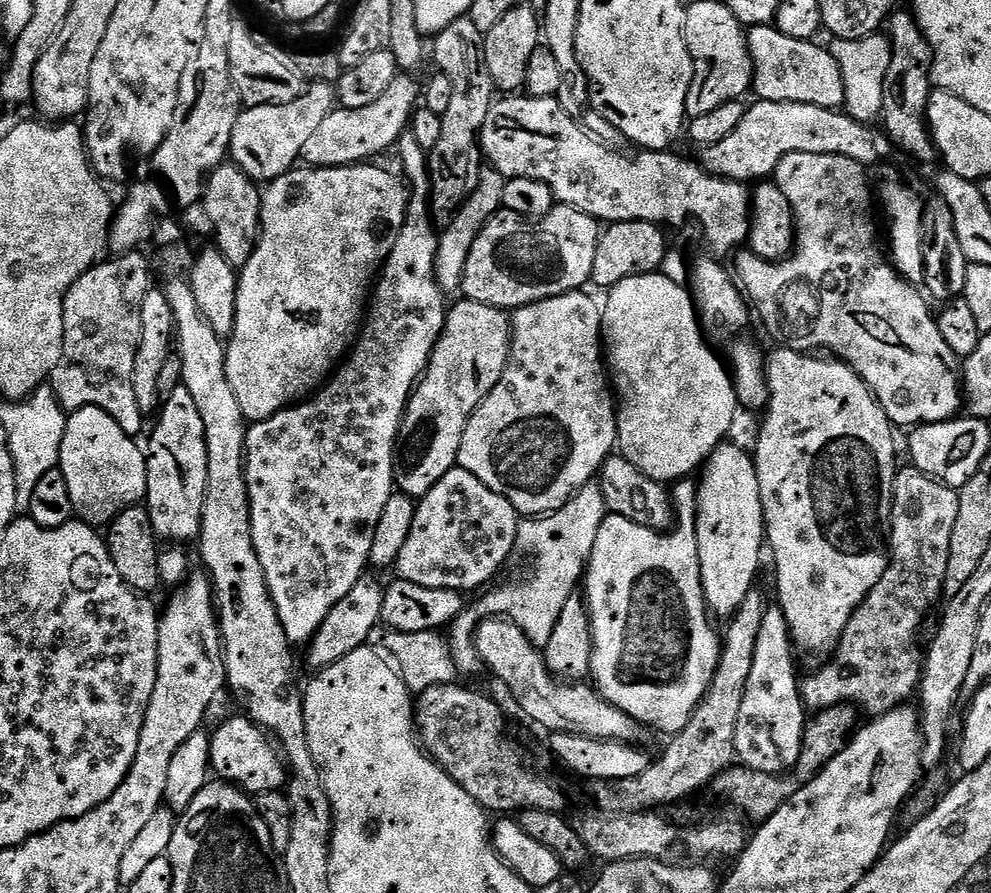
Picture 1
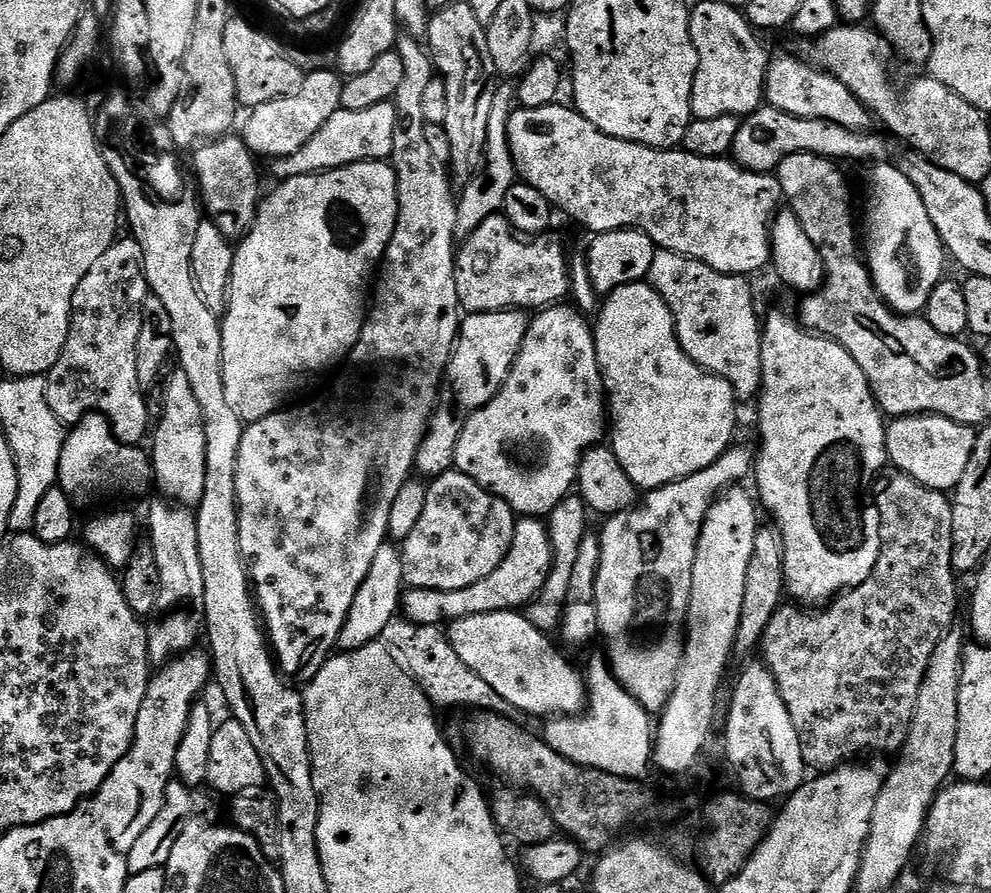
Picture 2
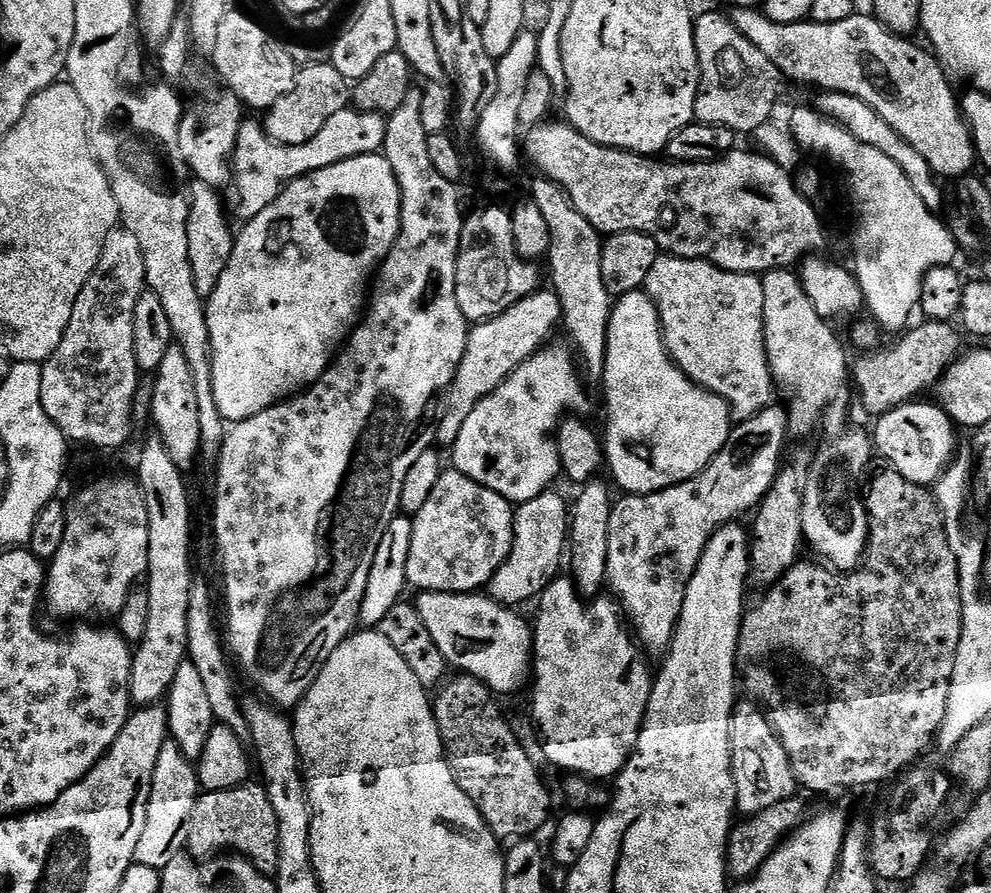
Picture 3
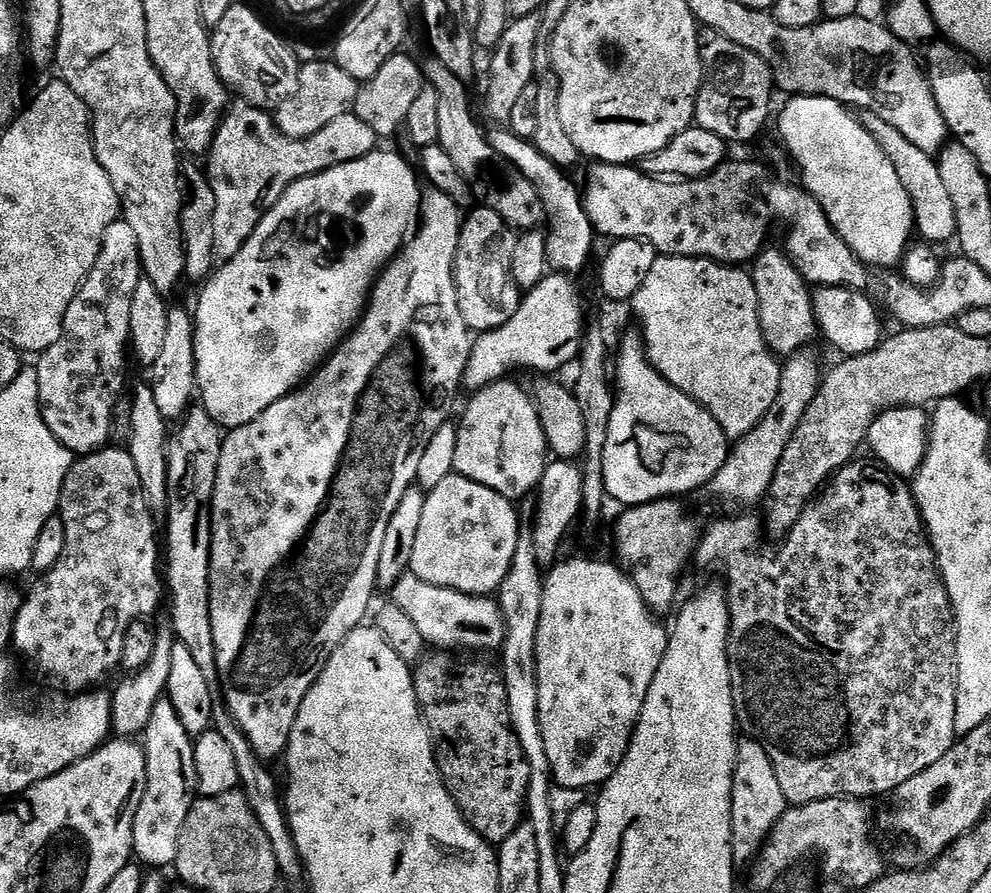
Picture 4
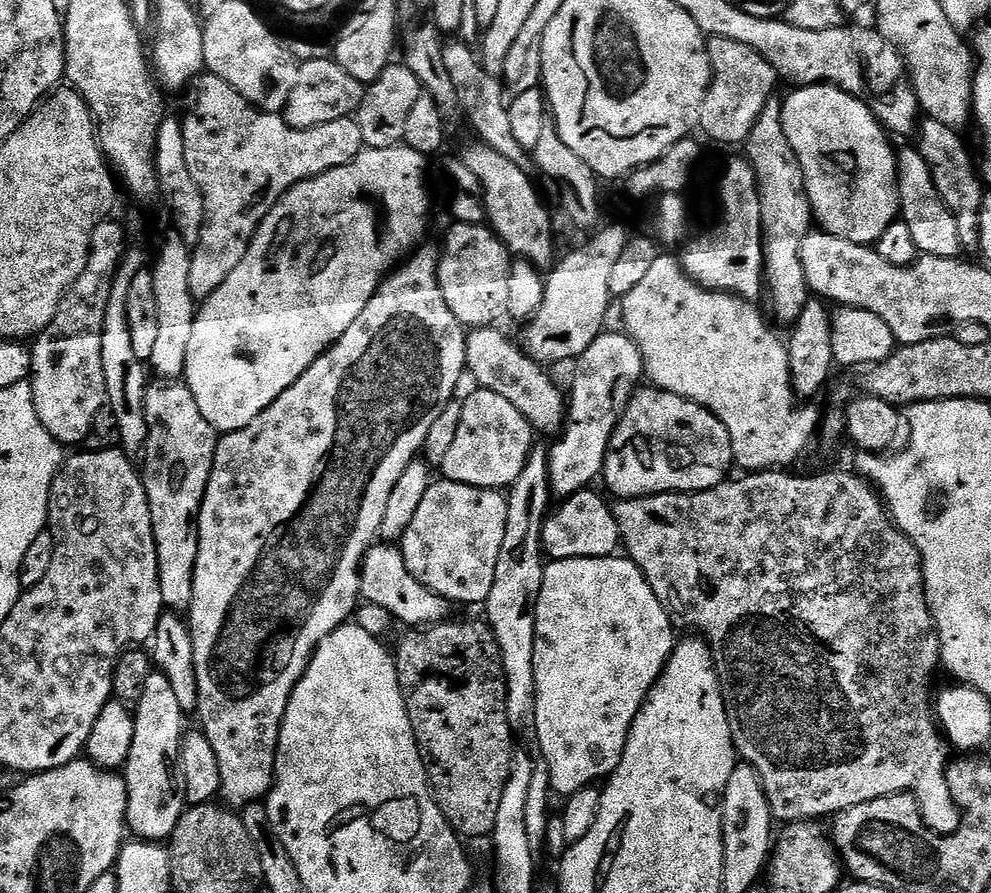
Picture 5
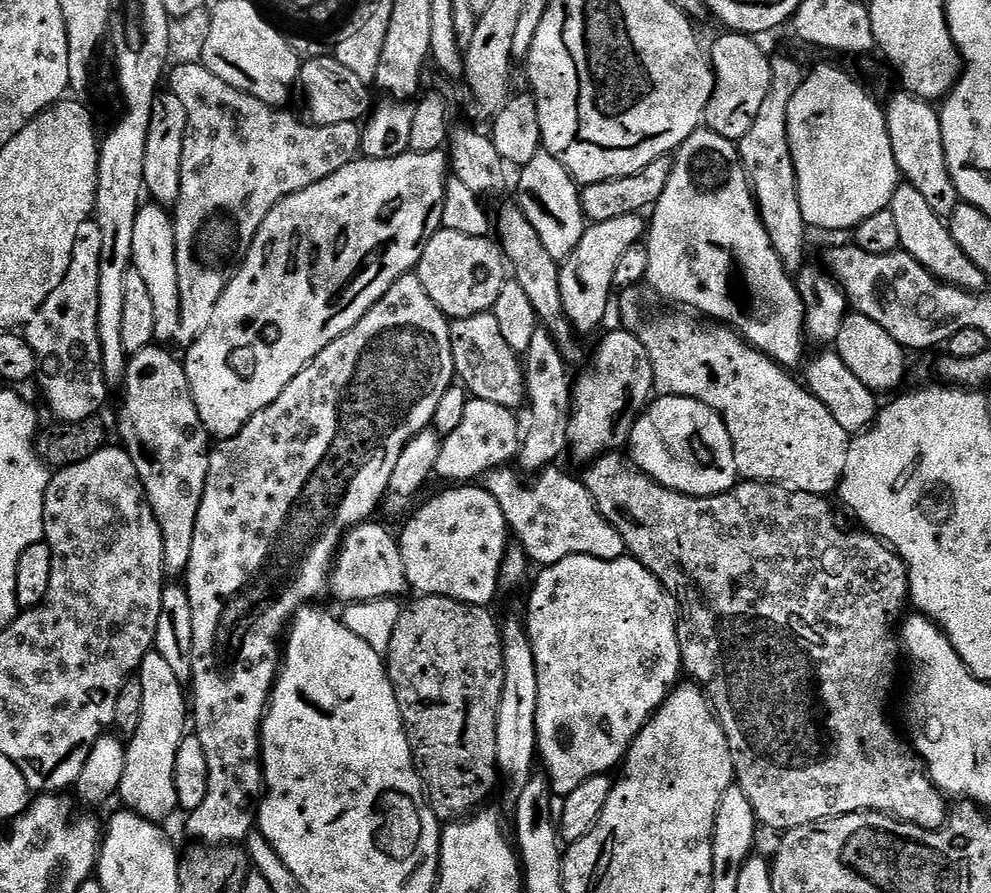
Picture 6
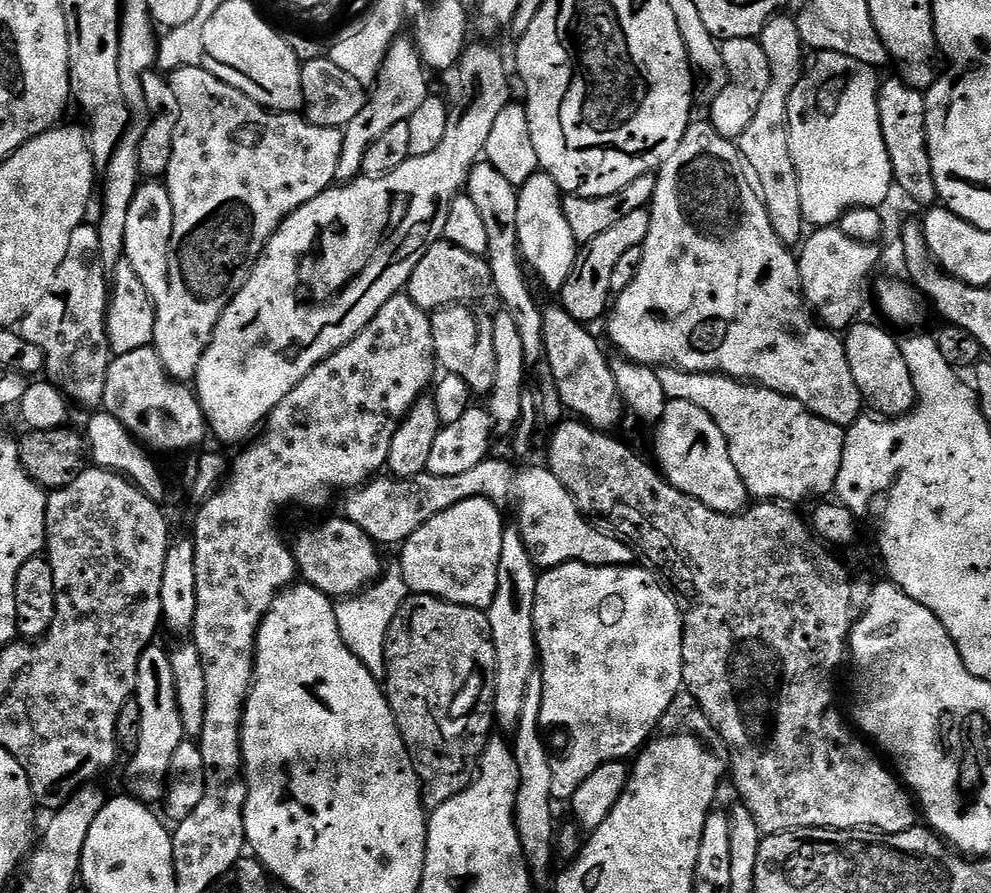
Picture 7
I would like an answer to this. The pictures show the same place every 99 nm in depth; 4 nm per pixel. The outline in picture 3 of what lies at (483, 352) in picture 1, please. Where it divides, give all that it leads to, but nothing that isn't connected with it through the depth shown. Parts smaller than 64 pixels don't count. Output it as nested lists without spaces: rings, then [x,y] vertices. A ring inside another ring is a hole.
[[[537,290],[502,314],[479,321],[469,331],[466,354],[462,354],[462,362],[446,393],[440,427],[436,429],[436,444],[441,449],[451,449],[452,443],[458,438],[458,430],[462,430],[462,422],[474,414],[474,406],[490,395],[515,368],[522,366],[522,362],[545,347],[553,339],[552,331],[556,327],[559,329],[561,324],[560,303],[551,290]]]

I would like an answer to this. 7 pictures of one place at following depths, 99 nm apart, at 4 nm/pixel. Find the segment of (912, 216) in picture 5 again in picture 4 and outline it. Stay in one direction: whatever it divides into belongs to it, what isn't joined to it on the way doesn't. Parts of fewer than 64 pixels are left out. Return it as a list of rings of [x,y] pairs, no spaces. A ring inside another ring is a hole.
[[[864,112],[862,123],[865,130],[882,146],[882,154],[890,158],[890,166],[894,166],[894,171],[898,173],[898,178],[902,186],[906,188],[906,194],[912,203],[914,218],[916,219],[915,231],[918,233],[921,241],[927,242],[933,246],[941,246],[949,239],[950,241],[956,235],[956,220],[954,204],[951,202],[951,196],[945,189],[942,178],[939,174],[939,166],[934,159],[933,153],[918,150],[910,138],[905,138],[899,130],[894,130],[878,114],[873,112]]]

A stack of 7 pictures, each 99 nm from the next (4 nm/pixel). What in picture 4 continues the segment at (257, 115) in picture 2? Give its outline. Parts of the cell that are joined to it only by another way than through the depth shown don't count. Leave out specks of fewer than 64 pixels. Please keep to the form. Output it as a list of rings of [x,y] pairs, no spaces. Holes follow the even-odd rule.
[[[316,61],[305,64],[300,70],[298,90],[275,109],[276,128],[290,138],[306,138],[310,134],[318,134],[322,126],[327,126],[329,122],[334,122],[334,118],[342,118],[342,114],[355,109],[359,89],[358,81],[350,78],[350,74],[346,74],[346,70],[334,62]]]

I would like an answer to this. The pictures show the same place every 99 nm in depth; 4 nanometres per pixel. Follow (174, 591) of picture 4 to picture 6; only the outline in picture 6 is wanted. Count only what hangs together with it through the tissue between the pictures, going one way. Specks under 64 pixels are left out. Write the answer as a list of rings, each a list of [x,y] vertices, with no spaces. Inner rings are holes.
[[[153,346],[131,353],[128,361],[128,369],[124,375],[124,383],[122,385],[124,397],[120,400],[120,436],[124,439],[124,441],[122,441],[124,451],[130,454],[130,458],[134,462],[134,470],[138,470],[138,478],[144,487],[148,504],[154,510],[154,518],[158,518],[158,530],[162,530],[162,562],[164,563],[164,571],[169,577],[180,578],[183,577],[188,570],[190,550],[194,546],[194,522],[198,522],[198,506],[202,506],[202,494],[206,490],[210,437],[206,426],[202,426],[202,418],[198,418],[198,406],[194,406],[194,394],[190,390],[190,382],[186,378],[186,370],[184,369],[183,363],[181,363],[177,357],[175,360],[164,348],[167,347]]]

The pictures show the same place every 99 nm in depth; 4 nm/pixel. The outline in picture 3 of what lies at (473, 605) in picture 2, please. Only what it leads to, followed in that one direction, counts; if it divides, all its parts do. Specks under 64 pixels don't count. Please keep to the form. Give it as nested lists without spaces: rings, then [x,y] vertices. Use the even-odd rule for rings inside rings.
[[[556,490],[538,494],[538,498],[530,498],[530,502],[519,505],[512,513],[512,525],[516,535],[512,539],[512,549],[506,562],[498,566],[494,578],[486,586],[487,595],[494,602],[511,609],[527,600],[535,601],[546,590],[546,586],[550,586],[550,582],[561,575],[560,563],[563,560],[565,563],[566,560],[569,523],[569,501],[564,501]]]

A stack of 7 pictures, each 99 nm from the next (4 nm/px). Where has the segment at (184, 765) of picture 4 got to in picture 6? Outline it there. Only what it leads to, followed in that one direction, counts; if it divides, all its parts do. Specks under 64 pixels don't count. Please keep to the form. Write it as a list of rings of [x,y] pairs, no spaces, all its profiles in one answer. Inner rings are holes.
[[[155,650],[142,658],[138,669],[138,679],[142,682],[142,718],[138,730],[126,744],[126,770],[122,770],[119,799],[124,799],[123,807],[130,812],[137,812],[142,818],[153,822],[165,822],[178,812],[178,790],[174,790],[174,762],[178,758],[178,746],[186,734],[184,719],[190,716],[190,704],[186,699],[186,688],[178,682],[174,669]]]

